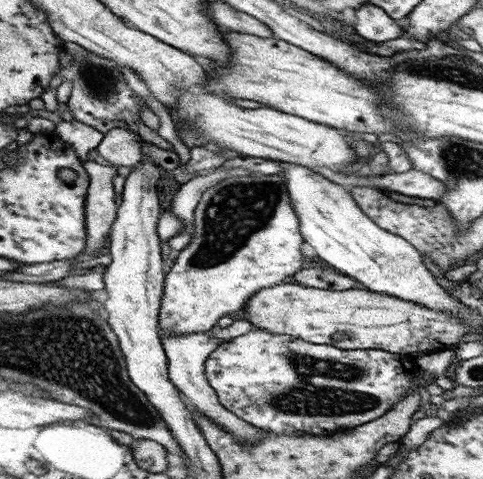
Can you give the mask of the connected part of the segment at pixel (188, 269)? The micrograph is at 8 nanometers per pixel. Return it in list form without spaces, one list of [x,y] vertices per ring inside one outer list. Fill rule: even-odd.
[[[282,173],[228,176],[218,180],[202,192],[193,218],[194,231],[189,245],[176,252],[170,268],[164,273],[158,310],[158,330],[163,334],[204,333],[216,326],[221,316],[243,308],[254,292],[288,281],[290,275],[306,265],[299,249],[304,241]]]

